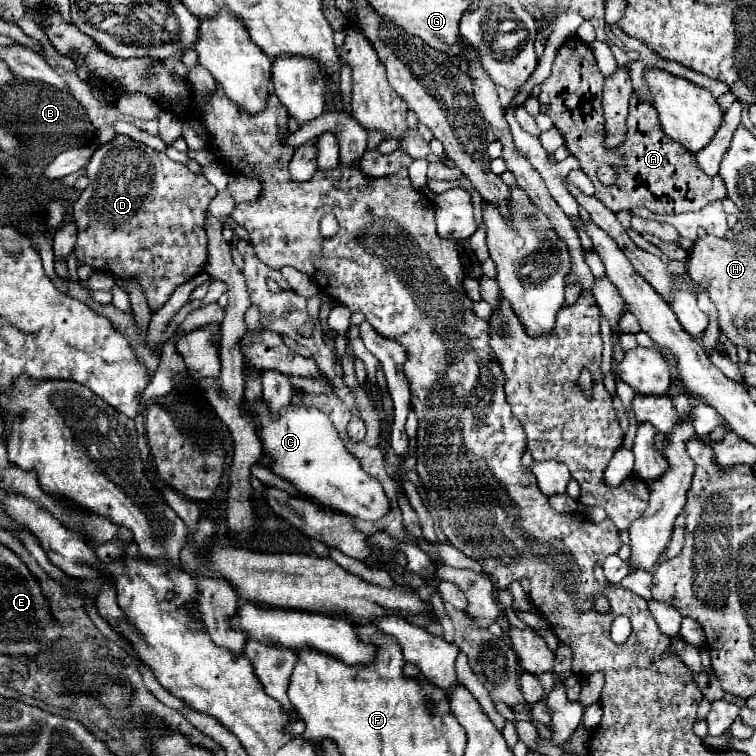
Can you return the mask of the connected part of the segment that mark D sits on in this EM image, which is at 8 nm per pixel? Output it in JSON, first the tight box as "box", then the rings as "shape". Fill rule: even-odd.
{"box":[74,135,218,311],"shape":[[[122,135],[94,153],[86,165],[86,175],[90,185],[74,205],[74,219],[78,223],[78,263],[90,265],[98,271],[108,271],[120,279],[138,277],[150,309],[158,311],[164,307],[172,291],[184,281],[196,277],[208,261],[204,213],[208,211],[212,197],[218,193],[216,187],[200,173],[192,173],[186,165],[172,161],[166,153],[158,153]]]}

